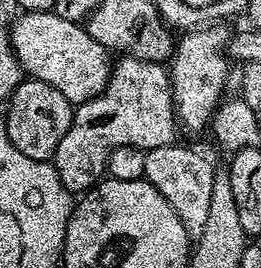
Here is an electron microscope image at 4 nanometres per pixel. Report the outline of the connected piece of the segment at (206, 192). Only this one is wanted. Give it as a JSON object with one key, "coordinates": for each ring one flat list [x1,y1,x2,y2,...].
{"coordinates":[[175,144,146,151,144,172,145,181,151,182,156,192,160,192,160,196,164,196,168,204,172,204,172,212,180,216,180,224,184,224,190,239,198,239,200,232,204,232,204,224,208,220,208,207,212,201,212,180,216,167,200,151,193,150,190,146]]}

